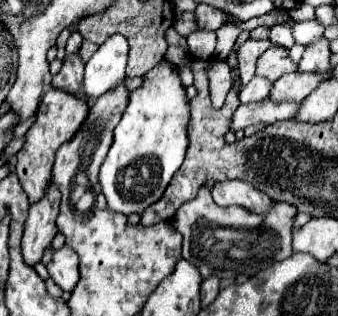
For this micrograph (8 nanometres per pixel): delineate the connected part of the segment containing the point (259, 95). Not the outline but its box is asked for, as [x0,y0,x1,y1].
[240,77,272,103]

